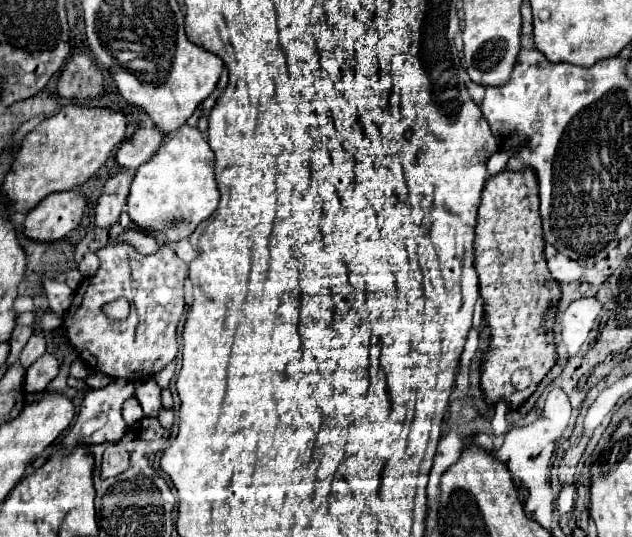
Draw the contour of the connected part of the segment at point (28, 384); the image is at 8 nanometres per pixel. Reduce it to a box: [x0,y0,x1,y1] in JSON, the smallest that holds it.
[25,354,59,392]

